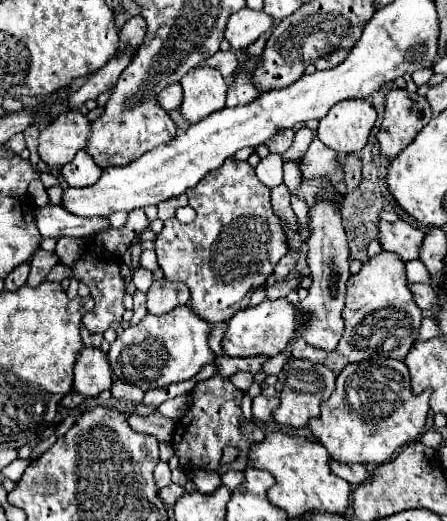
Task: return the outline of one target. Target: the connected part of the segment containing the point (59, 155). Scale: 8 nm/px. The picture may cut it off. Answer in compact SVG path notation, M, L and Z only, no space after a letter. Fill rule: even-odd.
M72 110L60 114L38 138L38 156L44 164L58 168L82 150L90 136L90 122L84 114Z

